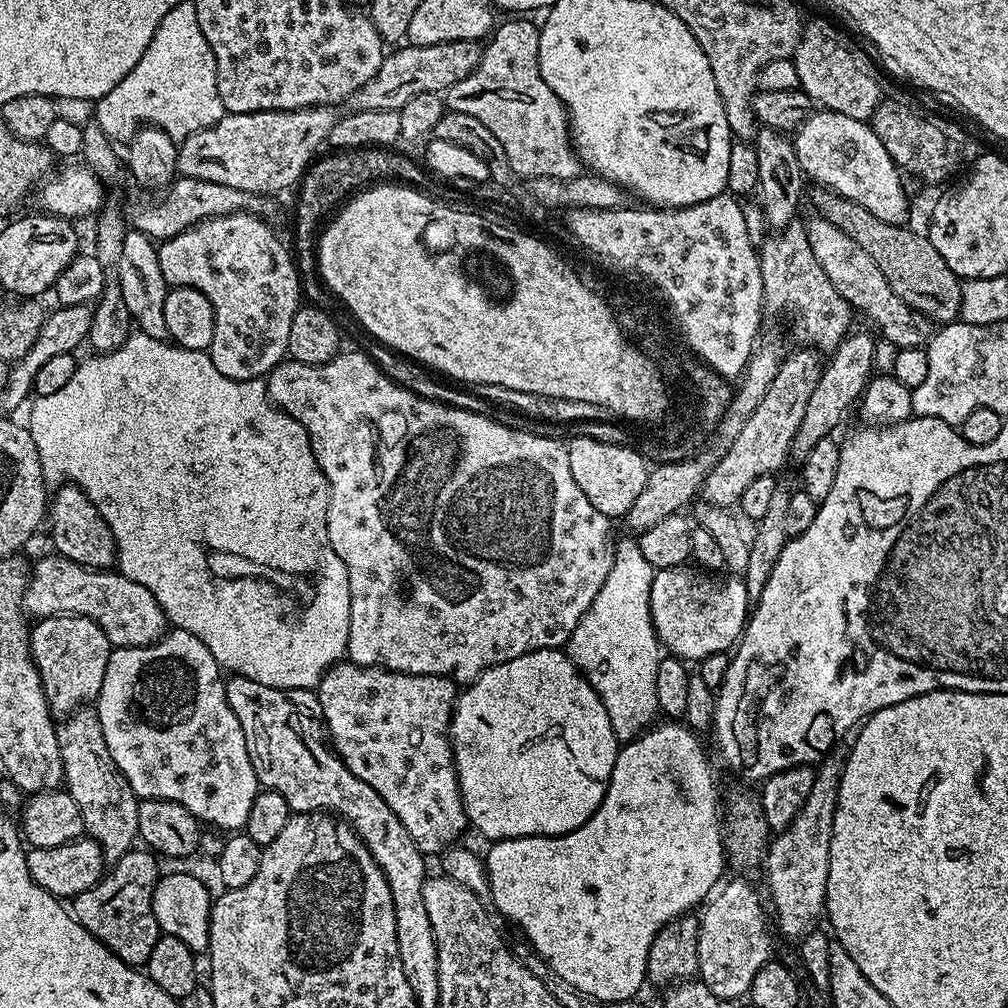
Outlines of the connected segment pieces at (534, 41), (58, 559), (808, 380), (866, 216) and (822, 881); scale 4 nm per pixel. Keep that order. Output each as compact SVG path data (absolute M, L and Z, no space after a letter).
M508 18L505 20L508 21L506 21L501 28L499 25L499 27L491 33L490 39L487 41L486 47L483 49L480 57L480 65L466 78L462 78L462 82L458 82L453 88L448 89L446 93L447 107L453 112L471 114L472 117L478 118L478 122L482 122L482 126L486 126L486 130L490 130L490 134L494 134L494 138L498 138L498 142L502 142L502 150L506 150L506 158L510 162L513 173L515 173L517 177L528 176L527 178L535 178L541 176L542 178L562 178L563 180L569 180L570 178L581 175L582 165L580 157L576 155L576 149L572 147L572 134L568 123L568 112L564 109L564 104L558 98L558 94L554 94L554 90L550 90L550 86L546 86L546 82L542 78L540 59L538 58L540 29L535 23L532 25L531 22L528 21L531 19L528 18Z
M59 554L33 563L24 595L25 611L34 618L52 615L88 617L103 631L113 647L144 648L161 639L168 623L159 602L144 586L116 570L83 567Z
M800 346L795 350L797 352L789 351L781 360L778 374L774 374L774 382L770 382L770 390L766 390L766 398L762 398L758 410L754 410L754 414L750 414L746 426L742 426L742 431L738 433L738 438L734 438L734 446L730 446L728 453L722 457L718 466L714 466L714 470L708 475L703 491L706 496L708 492L707 499L709 501L721 506L735 505L740 499L742 490L746 490L746 486L750 486L750 482L754 482L754 478L779 473L779 468L787 460L790 460L794 434L798 434L798 425L802 422L802 414L806 414L806 402L810 402L810 394L814 394L814 386L818 386L818 378L822 371L821 353L807 346Z
M823 186L813 189L812 204L816 207L815 211L826 218L826 222L838 226L842 234L847 234L853 242L858 242L858 246L862 246L862 250L866 250L866 254L874 258L874 266L882 270L890 290L894 290L894 294L898 294L898 298L902 298L906 306L918 310L936 326L953 323L959 317L961 277L956 276L950 266L946 266L946 258L942 258L942 254L934 250L932 241L923 231L911 232L908 226L882 222L862 205L842 198L836 192L829 192Z
M829 755L816 768L810 798L798 810L798 818L769 843L763 871L768 871L768 892L776 907L776 920L788 936L803 937L813 931L816 919L825 915L826 878L830 870L830 838L834 830L834 810L838 802L841 757Z

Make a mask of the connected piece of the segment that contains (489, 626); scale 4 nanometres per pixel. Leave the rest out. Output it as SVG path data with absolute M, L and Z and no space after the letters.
M356 350L356 352L341 351L333 360L325 364L303 364L291 358L285 359L268 373L266 383L269 400L277 408L282 409L287 416L295 418L308 431L308 437L314 450L314 458L318 462L322 474L328 480L328 489L332 491L330 506L328 507L328 537L330 538L330 546L334 546L334 554L338 554L338 558L342 558L348 575L350 634L348 635L346 656L351 663L359 664L362 668L389 668L391 672L405 672L419 676L446 676L448 679L456 681L457 685L467 686L472 681L477 680L486 670L490 670L502 662L510 662L510 658L518 658L522 654L530 654L543 648L560 650L567 645L578 626L578 622L584 617L586 610L590 610L590 602L594 602L594 598L598 598L598 590L602 590L602 582L606 582L606 574L610 574L614 559L614 541L612 542L613 521L606 514L602 514L602 510L594 510L590 498L586 498L586 494L582 494L582 490L578 490L578 482L574 482L574 474L570 474L570 458L568 457L567 447L561 441L540 438L532 433L512 430L509 426L500 425L491 415L484 412L474 412L463 406L455 408L452 404L440 404L444 402L439 399L418 396L411 390L403 388L400 384L395 384L372 360L371 356L360 350Z

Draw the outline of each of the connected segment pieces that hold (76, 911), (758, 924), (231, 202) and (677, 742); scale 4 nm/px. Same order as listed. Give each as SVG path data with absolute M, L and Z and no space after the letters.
M140 846L133 847L108 868L92 888L70 900L70 911L77 922L103 942L119 960L133 966L147 965L150 950L154 950L162 935L152 905L156 883L162 875L159 862L157 853Z
M744 880L726 884L703 905L698 916L698 979L721 1002L747 997L754 974L774 956L759 894Z
M177 175L159 200L156 194L140 194L126 208L126 220L135 231L145 232L153 241L163 242L182 234L186 229L215 216L229 216L232 212L251 209L254 197L248 192L234 190L234 186L218 186L218 182L206 182L202 178Z
M657 723L649 727L617 751L606 794L596 813L578 830L567 832L564 836L523 836L513 840L497 840L489 847L492 849L488 856L486 855L488 885L492 891L491 903L496 904L497 910L506 919L513 920L524 931L524 936L532 943L533 950L548 963L552 976L562 978L562 982L570 982L570 986L574 986L582 995L593 996L596 1000L630 1000L637 995L636 991L640 987L645 987L650 942L654 942L658 930L662 930L662 926L666 926L671 920L677 920L679 916L699 909L721 883L720 875L725 868L723 863L712 864L712 840L719 841L722 836L722 792L720 796L720 788L716 785L715 778L708 773L708 756L700 749L700 740L696 737L699 735L687 723L664 723L668 724Z

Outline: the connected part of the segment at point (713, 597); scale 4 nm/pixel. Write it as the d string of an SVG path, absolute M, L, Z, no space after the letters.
M696 566L662 568L650 586L650 614L657 640L671 655L699 662L710 654L728 652L739 641L748 623L750 601L739 575L709 574Z

